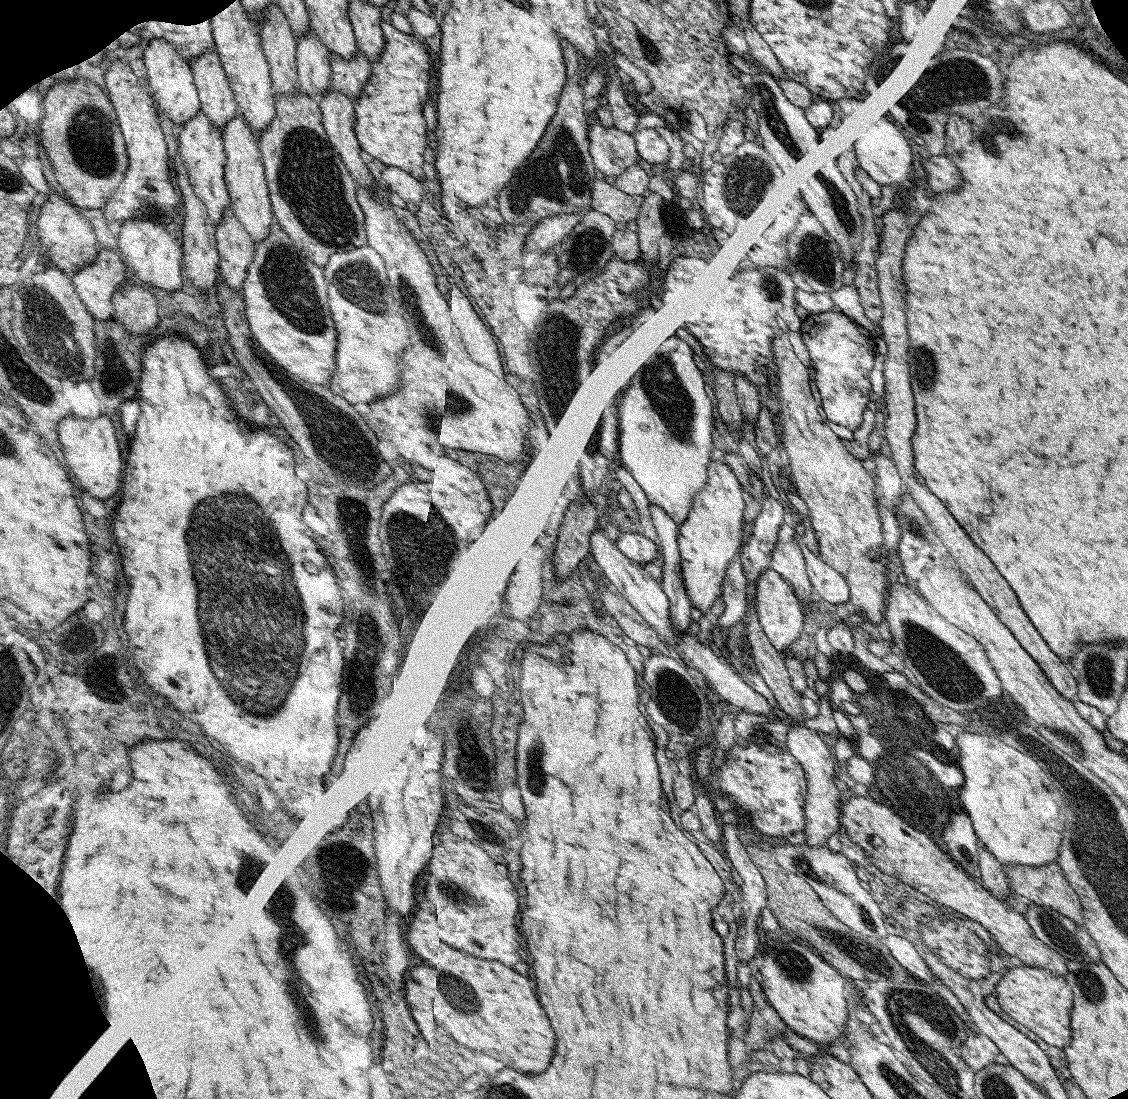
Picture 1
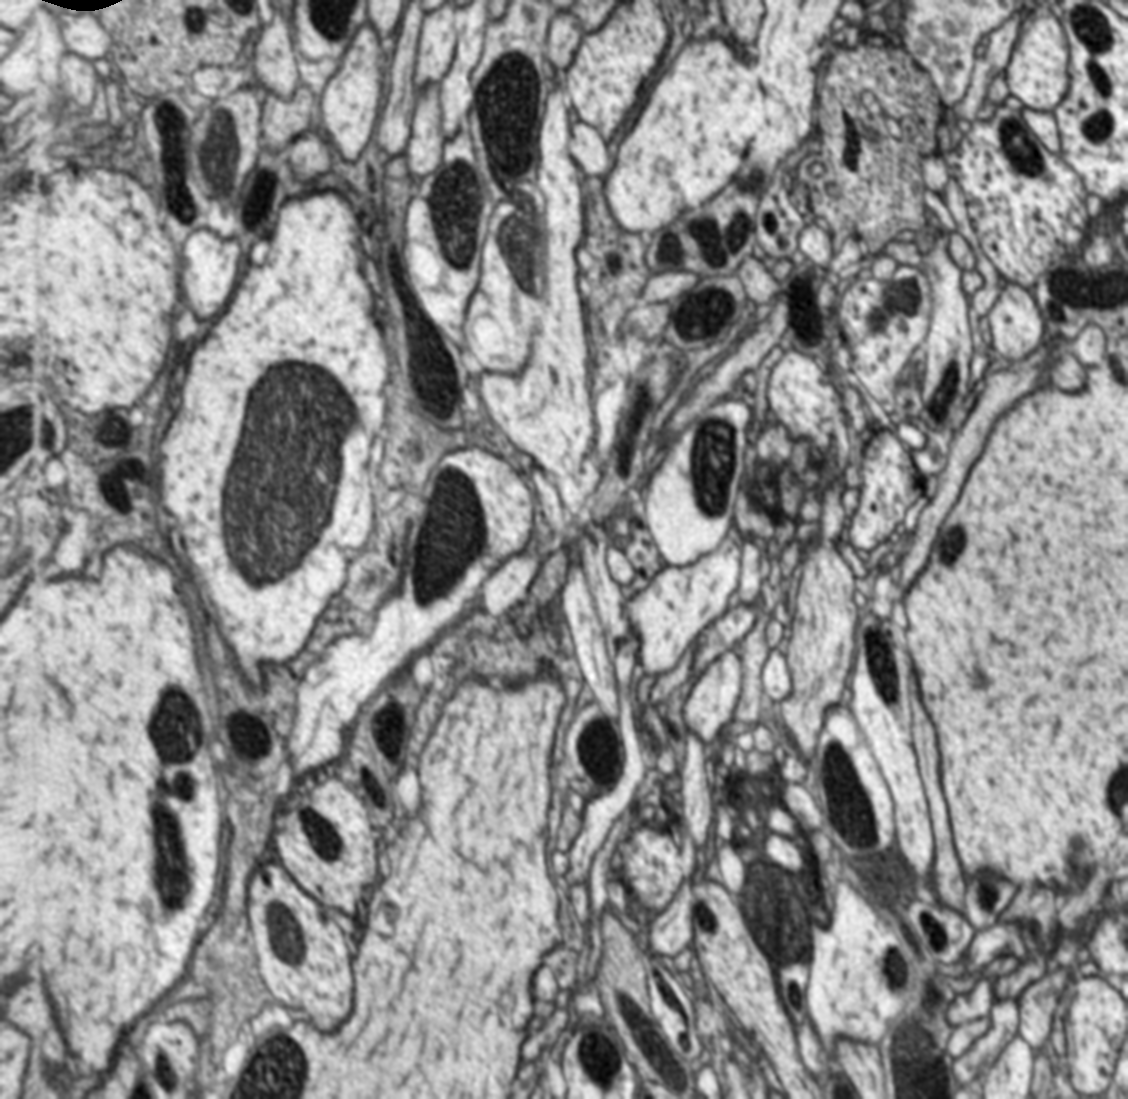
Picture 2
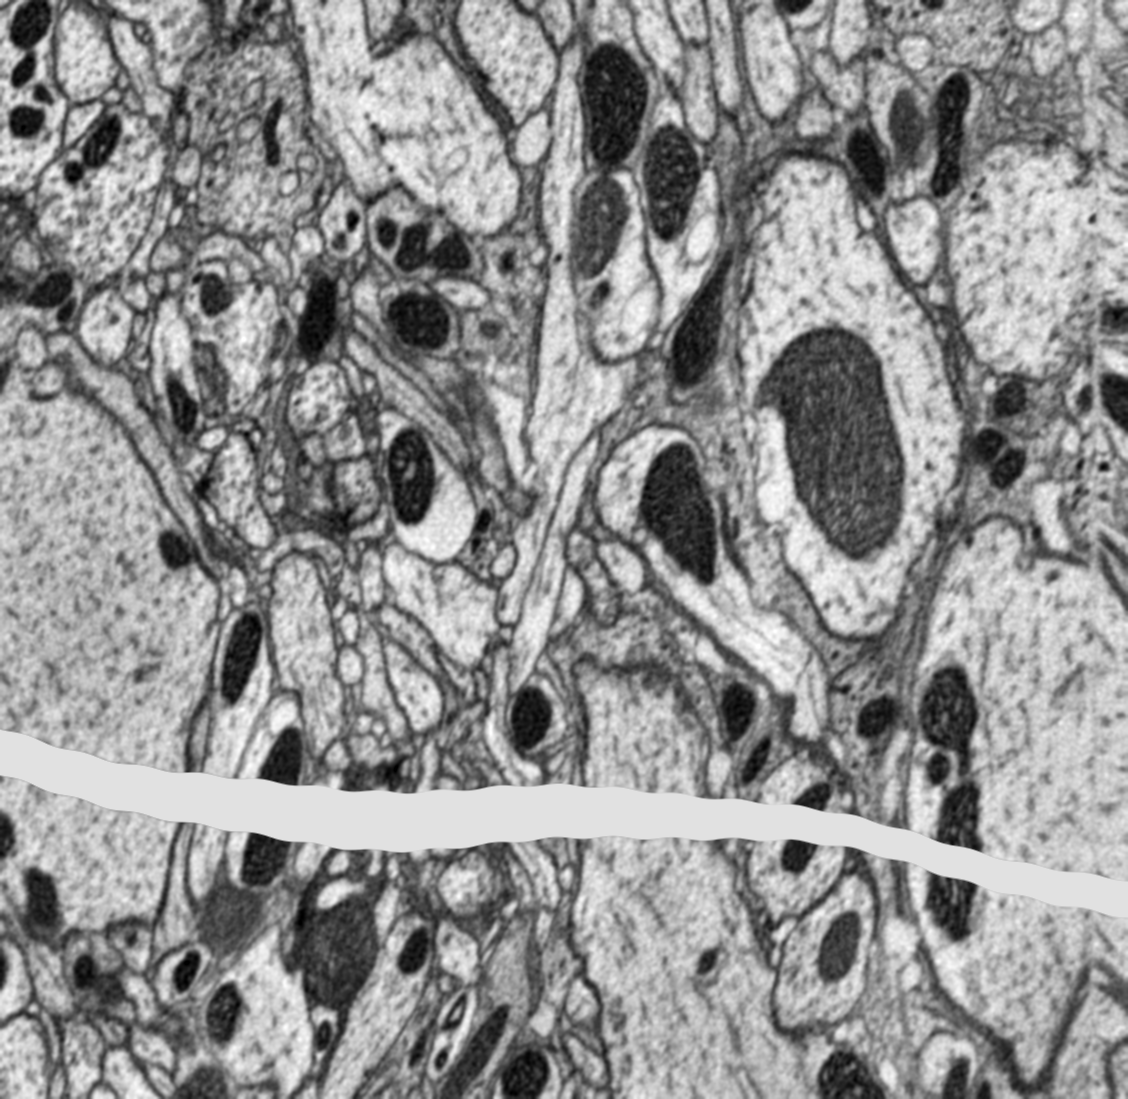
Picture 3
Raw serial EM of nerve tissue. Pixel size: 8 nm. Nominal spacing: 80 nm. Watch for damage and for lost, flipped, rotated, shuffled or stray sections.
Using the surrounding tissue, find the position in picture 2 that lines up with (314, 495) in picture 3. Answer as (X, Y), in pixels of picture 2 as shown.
(811, 496)

